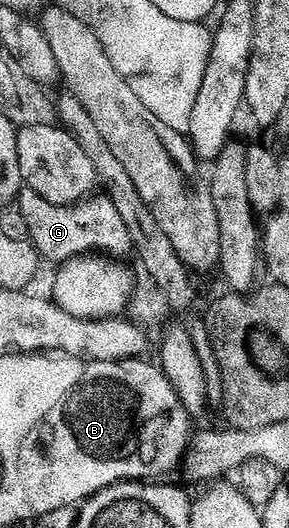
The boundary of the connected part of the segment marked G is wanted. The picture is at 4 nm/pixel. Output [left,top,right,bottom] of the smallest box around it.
[19,188,132,264]

